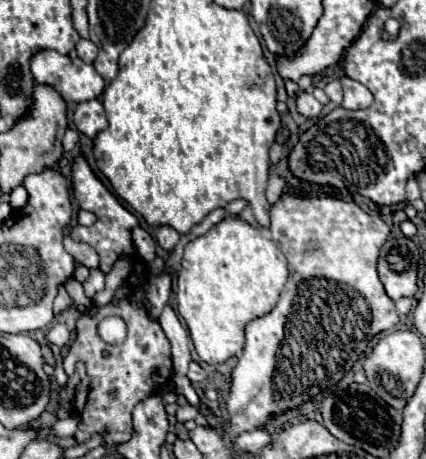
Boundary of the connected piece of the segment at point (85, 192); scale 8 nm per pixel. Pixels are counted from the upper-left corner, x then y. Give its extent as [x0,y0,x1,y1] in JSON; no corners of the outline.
[71,153,139,273]

